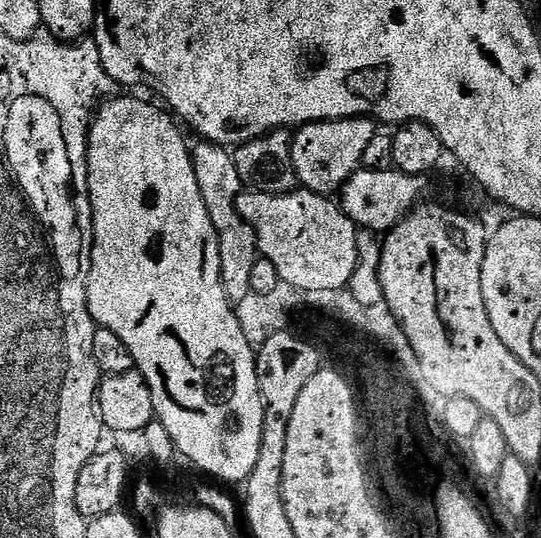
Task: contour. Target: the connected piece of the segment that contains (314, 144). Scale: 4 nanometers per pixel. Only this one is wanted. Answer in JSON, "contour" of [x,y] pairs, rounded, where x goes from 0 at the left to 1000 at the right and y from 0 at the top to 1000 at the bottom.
{"contour":[[[630,219],[630,221],[595,221],[584,223],[579,230],[560,230],[556,236],[543,245],[543,316],[553,336],[560,335],[560,344],[571,346],[580,353],[610,353],[603,349],[625,349],[630,351],[634,344],[638,344],[641,335],[652,331],[656,320],[662,318],[664,312],[671,310],[673,299],[677,297],[677,281],[680,279],[680,271],[688,264],[688,257],[691,255],[691,240],[695,236],[693,225],[689,221],[677,223],[684,219]]]}

